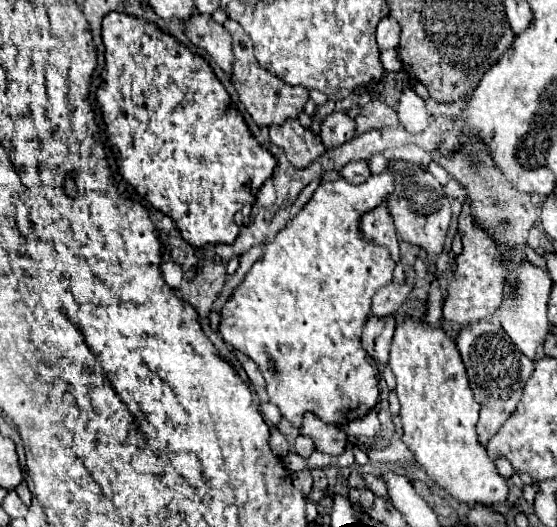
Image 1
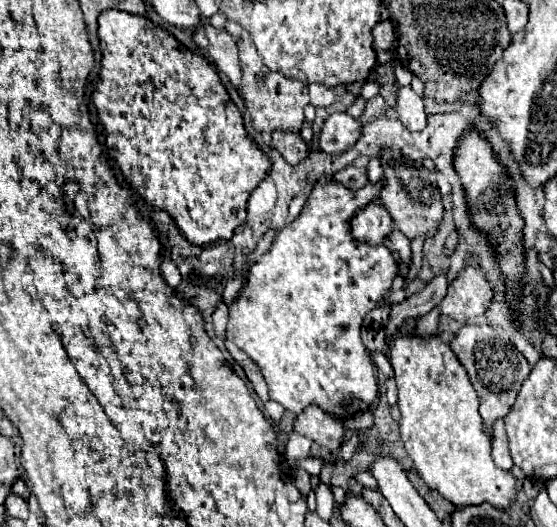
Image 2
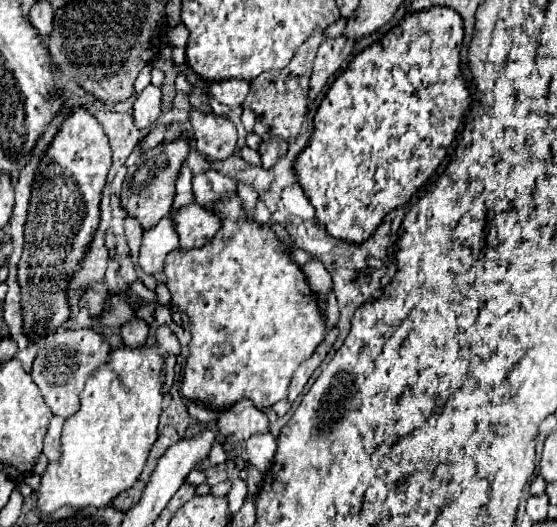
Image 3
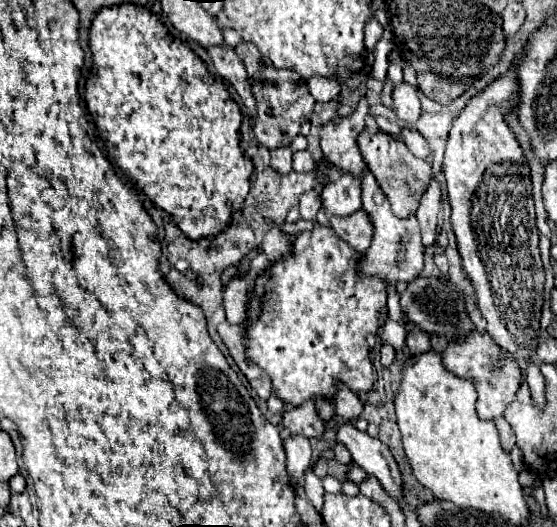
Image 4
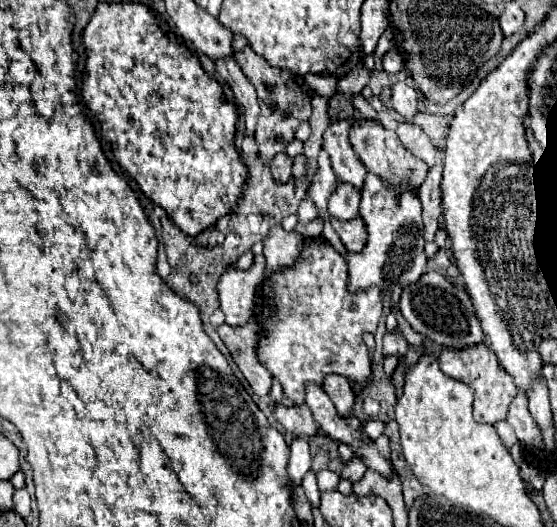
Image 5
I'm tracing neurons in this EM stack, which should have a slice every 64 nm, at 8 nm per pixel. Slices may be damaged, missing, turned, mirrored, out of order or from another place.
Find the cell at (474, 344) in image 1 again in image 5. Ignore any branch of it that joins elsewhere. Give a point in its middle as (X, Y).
(479, 368)

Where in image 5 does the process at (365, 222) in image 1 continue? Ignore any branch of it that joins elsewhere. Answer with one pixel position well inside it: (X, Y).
(352, 233)

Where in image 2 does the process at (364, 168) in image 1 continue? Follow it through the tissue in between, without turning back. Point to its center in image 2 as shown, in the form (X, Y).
(352, 179)

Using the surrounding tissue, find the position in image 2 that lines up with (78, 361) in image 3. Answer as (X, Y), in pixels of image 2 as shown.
(478, 361)

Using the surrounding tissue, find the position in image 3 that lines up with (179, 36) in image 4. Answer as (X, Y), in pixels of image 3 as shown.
(377, 36)

